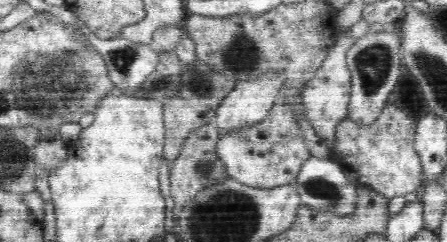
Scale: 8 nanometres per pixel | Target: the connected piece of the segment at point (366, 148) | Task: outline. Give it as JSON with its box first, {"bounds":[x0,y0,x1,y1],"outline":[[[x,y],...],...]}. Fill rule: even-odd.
{"bounds":[331,83,430,199],"outline":[[[404,83],[404,91],[407,91],[401,97],[404,111],[399,106],[387,104],[371,127],[354,124],[348,116],[345,117],[336,132],[337,154],[331,158],[342,165],[349,182],[357,187],[373,189],[389,199],[411,192],[420,193],[425,181],[421,160],[414,146],[414,137],[417,121],[430,109],[418,89],[417,83]],[[405,85],[409,85],[409,89],[405,89]]]}

